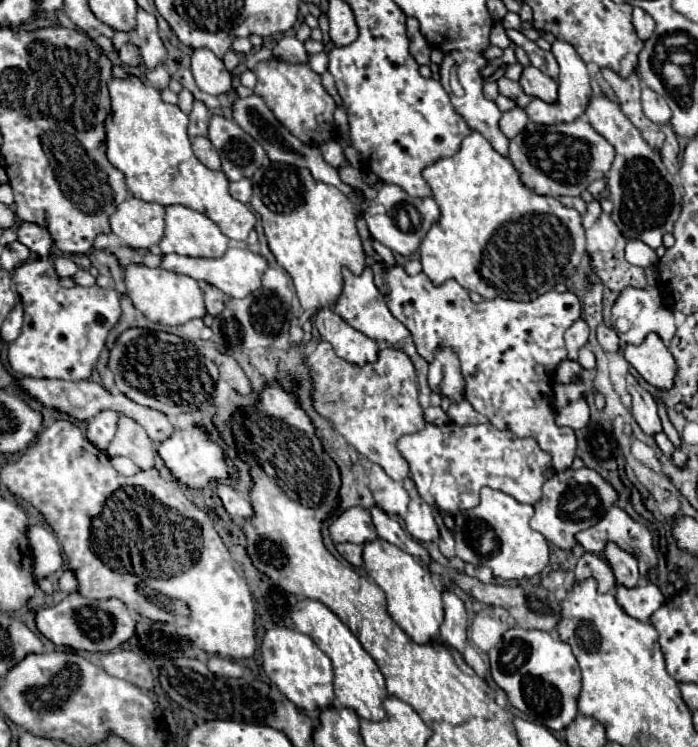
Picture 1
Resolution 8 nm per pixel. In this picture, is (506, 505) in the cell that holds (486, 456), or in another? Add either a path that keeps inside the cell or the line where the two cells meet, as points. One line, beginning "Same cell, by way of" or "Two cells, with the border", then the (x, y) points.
Two cells, with the border (453, 516), (459, 513), (459, 511), (472, 509), (479, 505), (480, 490), (483, 487), (501, 490), (503, 493), (514, 497), (519, 503), (534, 506)

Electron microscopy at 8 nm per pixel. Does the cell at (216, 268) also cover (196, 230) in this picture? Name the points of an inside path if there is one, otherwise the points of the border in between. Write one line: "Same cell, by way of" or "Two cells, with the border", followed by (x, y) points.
Two cells, with the border (164, 254), (176, 253), (177, 255), (184, 255), (189, 257), (217, 258), (222, 257), (225, 254), (225, 251), (231, 245)

